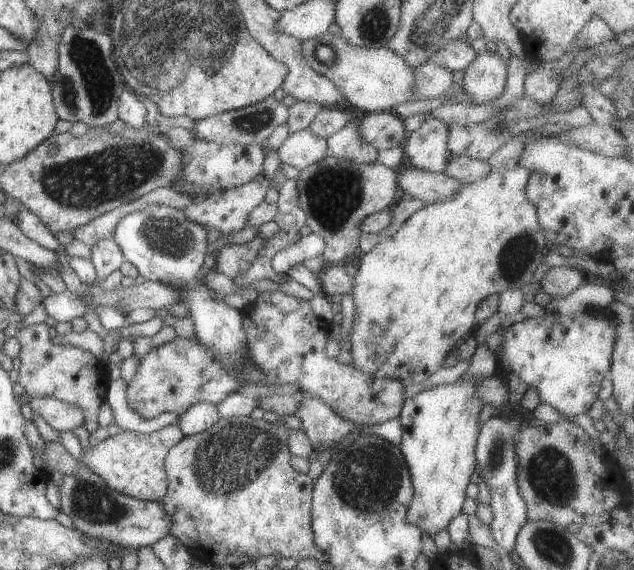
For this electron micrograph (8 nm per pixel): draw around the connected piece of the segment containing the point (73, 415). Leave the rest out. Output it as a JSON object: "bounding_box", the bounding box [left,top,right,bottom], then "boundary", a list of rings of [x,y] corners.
{"bounding_box":[27,397,85,430],"boundary":[[[54,397],[27,398],[34,415],[41,415],[53,429],[72,430],[85,425],[85,415],[79,407]]]}

